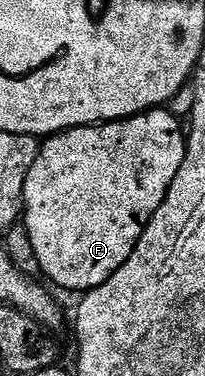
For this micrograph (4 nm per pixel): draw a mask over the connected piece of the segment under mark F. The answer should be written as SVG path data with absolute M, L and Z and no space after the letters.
M160 107L129 116L126 120L70 128L41 141L36 162L32 162L32 170L28 170L22 206L28 238L32 238L32 250L36 250L36 258L42 267L41 275L47 276L45 279L55 289L67 288L70 292L85 294L108 282L108 278L128 262L152 214L160 210L168 186L172 186L172 178L176 178L184 162L186 137L183 121Z

